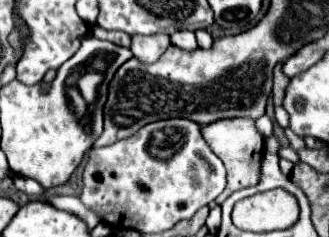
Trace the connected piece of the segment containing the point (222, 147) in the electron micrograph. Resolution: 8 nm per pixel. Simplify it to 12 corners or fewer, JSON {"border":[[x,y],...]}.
{"border":[[252,118],[216,120],[202,136],[228,170],[222,204],[260,182],[264,138]]}

